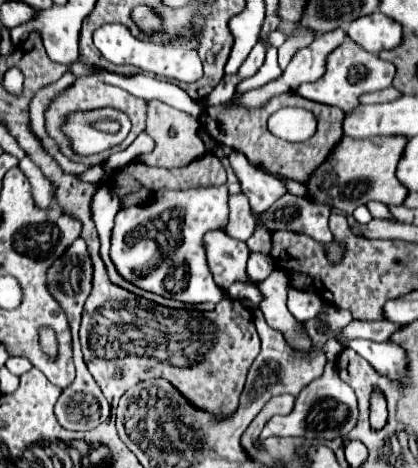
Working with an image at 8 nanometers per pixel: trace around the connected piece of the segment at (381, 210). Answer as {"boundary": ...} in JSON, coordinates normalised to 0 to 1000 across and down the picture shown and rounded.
{"boundary":[[[878,434],[878,447],[883,447],[883,455],[897,464],[897,468],[926,468],[926,472],[940,472],[940,459],[931,455],[931,447],[926,447],[926,438],[916,438],[916,434]]]}

